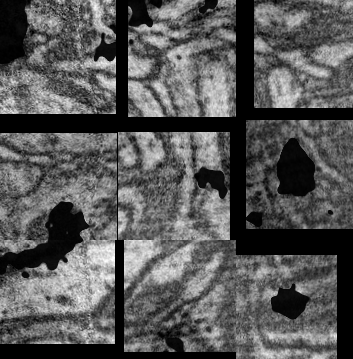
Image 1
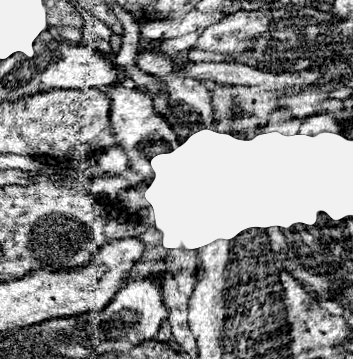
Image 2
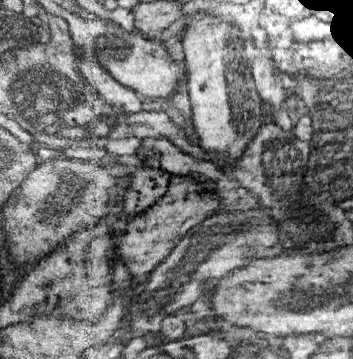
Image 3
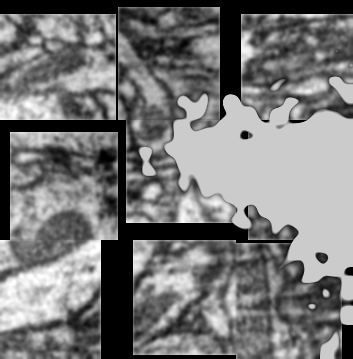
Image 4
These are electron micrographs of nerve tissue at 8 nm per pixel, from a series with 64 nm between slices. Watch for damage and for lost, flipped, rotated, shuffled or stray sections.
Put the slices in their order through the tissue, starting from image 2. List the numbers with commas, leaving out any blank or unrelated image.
2, 4, 1, 3

